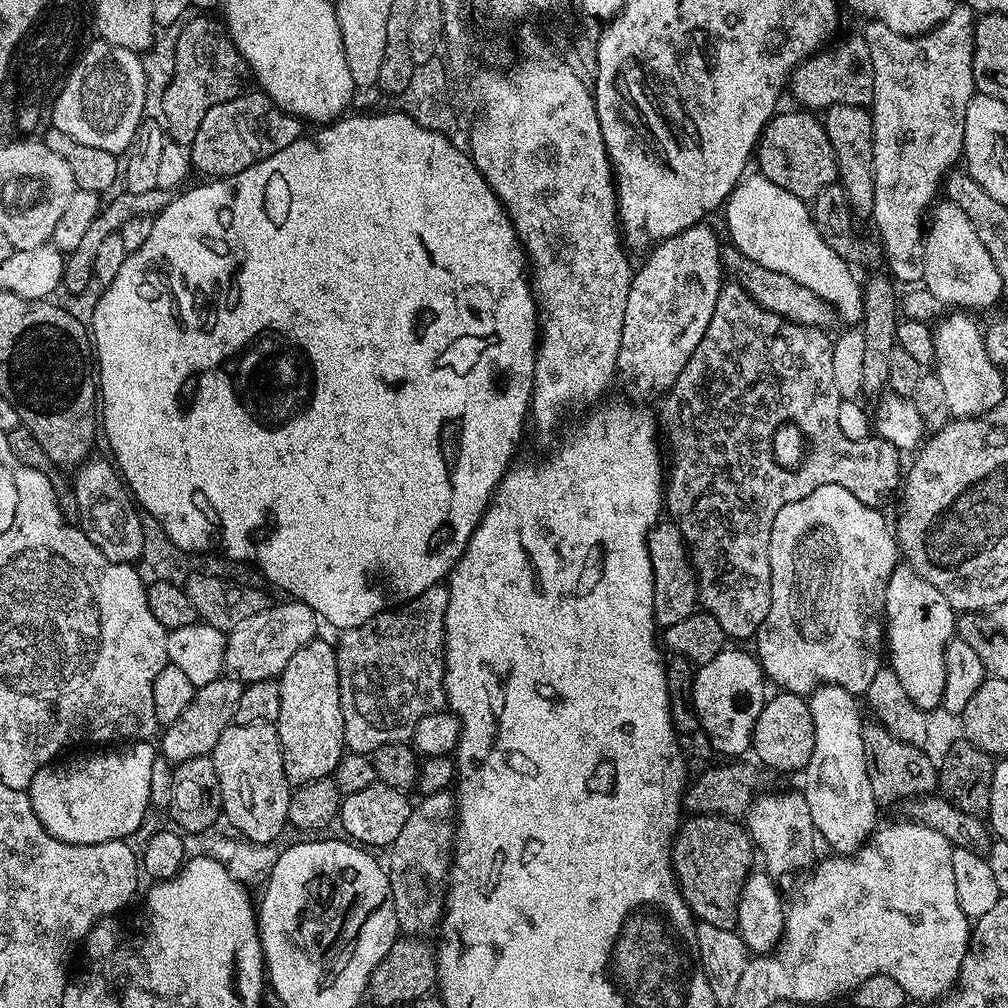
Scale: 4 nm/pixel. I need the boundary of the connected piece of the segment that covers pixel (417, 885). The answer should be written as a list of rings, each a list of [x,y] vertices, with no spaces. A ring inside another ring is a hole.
[[[451,791],[420,796],[406,818],[406,826],[387,849],[386,871],[394,894],[394,914],[405,936],[423,937],[441,923],[446,899],[446,881],[452,868],[456,839],[456,798]]]

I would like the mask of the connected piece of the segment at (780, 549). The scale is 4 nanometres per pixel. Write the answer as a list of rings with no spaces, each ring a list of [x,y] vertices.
[[[837,484],[830,486],[818,486],[814,494],[806,494],[806,498],[798,498],[798,502],[790,502],[778,510],[774,518],[774,526],[770,530],[770,578],[772,579],[772,597],[770,598],[770,610],[762,622],[760,631],[754,637],[754,655],[764,669],[764,675],[769,681],[777,685],[777,689],[785,692],[799,692],[811,694],[817,688],[825,684],[842,686],[842,690],[853,694],[867,693],[870,682],[874,682],[874,674],[882,666],[880,655],[886,652],[886,617],[884,615],[884,603],[886,602],[886,586],[890,582],[892,572],[898,566],[898,545],[893,529],[884,521],[883,511],[880,508],[866,506],[866,502],[858,502],[850,490],[846,490]]]

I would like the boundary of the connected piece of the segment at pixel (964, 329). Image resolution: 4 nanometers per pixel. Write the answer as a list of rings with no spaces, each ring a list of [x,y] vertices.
[[[964,310],[949,312],[952,313],[945,315],[932,332],[932,349],[936,355],[934,375],[942,382],[946,406],[953,417],[979,418],[1005,400],[1004,376],[1000,373],[1003,371],[990,358],[984,345],[984,332],[968,317],[971,315]]]

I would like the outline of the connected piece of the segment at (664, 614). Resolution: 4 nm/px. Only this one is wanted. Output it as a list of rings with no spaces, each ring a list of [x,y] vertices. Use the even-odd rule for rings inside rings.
[[[661,519],[652,527],[648,535],[648,553],[654,570],[654,615],[661,629],[669,628],[698,610],[700,588],[696,585],[696,569],[692,566],[684,536],[671,519]]]

